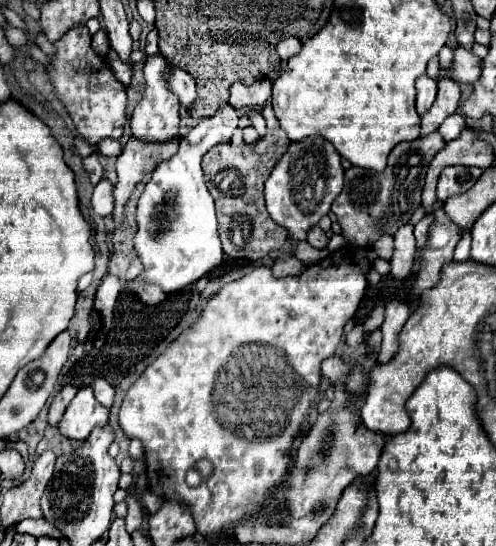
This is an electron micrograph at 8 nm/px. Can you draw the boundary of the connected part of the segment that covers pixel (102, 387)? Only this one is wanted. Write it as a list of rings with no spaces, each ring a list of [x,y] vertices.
[[[96,378],[94,384],[92,384],[92,388],[94,388],[96,398],[98,398],[106,408],[110,408],[110,406],[112,406],[112,400],[114,400],[114,388],[112,388],[104,378]]]

